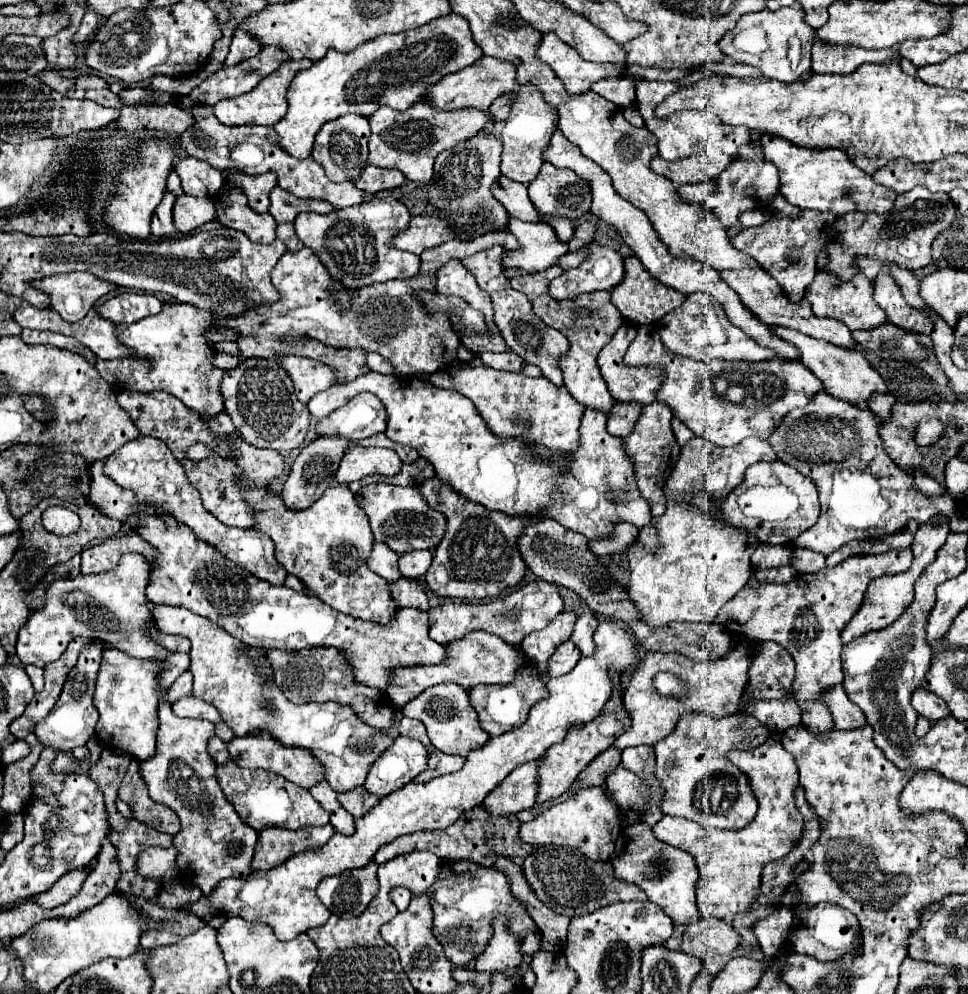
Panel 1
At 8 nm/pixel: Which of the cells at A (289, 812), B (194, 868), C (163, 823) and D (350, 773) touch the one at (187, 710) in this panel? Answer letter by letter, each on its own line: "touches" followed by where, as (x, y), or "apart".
A: apart
B: touches (190, 717)
C: apart
D: touches (210, 704)

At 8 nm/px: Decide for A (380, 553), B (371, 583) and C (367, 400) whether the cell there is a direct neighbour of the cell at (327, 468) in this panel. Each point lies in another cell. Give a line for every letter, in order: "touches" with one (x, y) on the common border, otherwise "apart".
A: apart
B: touches (306, 507)
C: touches (337, 439)

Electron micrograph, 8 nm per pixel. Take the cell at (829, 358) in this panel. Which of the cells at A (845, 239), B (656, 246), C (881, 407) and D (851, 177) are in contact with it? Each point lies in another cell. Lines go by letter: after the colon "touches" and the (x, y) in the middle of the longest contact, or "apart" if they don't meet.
A: apart
B: touches (787, 341)
C: touches (873, 395)
D: apart

